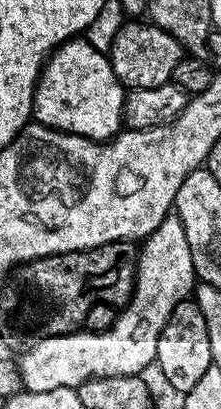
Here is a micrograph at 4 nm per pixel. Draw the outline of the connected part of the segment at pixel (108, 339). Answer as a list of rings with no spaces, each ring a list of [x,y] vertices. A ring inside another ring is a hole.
[[[175,216],[164,218],[159,228],[140,243],[133,295],[120,307],[113,326],[96,332],[82,328],[63,336],[37,339],[19,358],[22,387],[31,392],[55,392],[55,388],[72,390],[82,386],[88,378],[144,375],[144,370],[157,361],[163,324],[167,324],[171,312],[175,312],[175,304],[186,301],[194,289],[195,275],[187,232]]]

